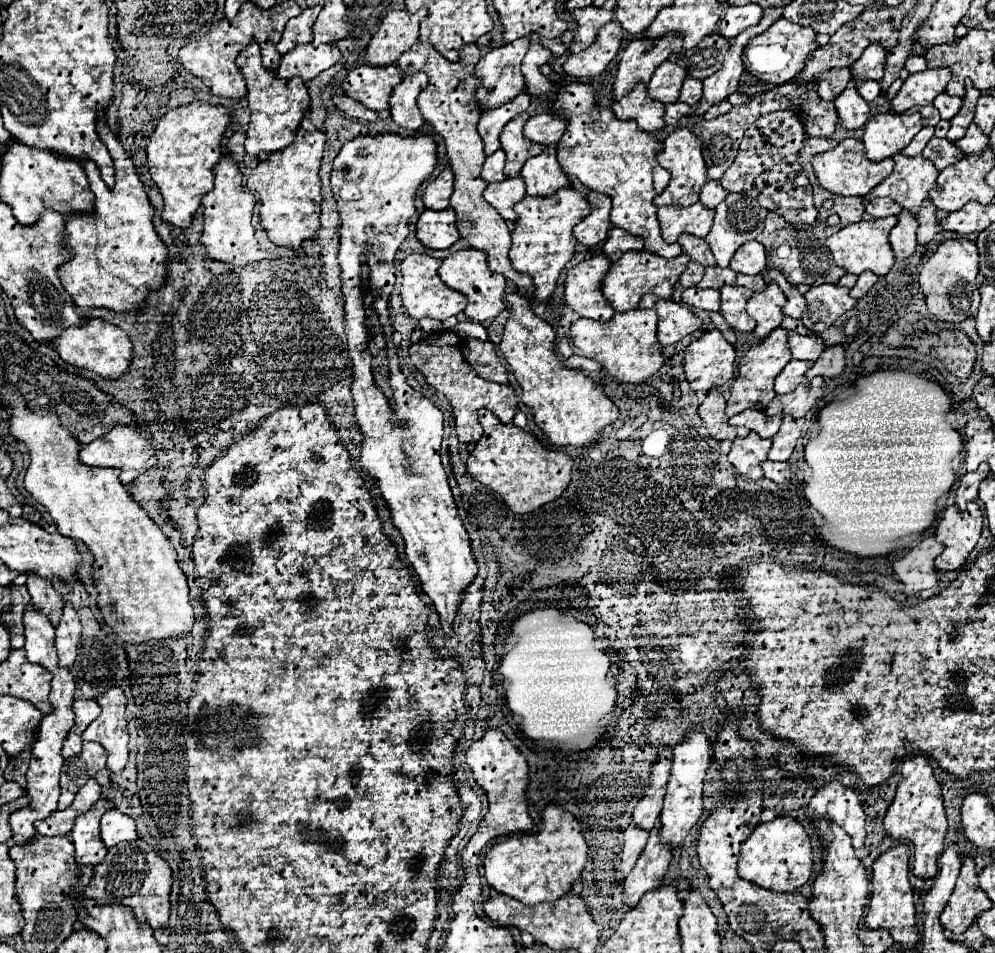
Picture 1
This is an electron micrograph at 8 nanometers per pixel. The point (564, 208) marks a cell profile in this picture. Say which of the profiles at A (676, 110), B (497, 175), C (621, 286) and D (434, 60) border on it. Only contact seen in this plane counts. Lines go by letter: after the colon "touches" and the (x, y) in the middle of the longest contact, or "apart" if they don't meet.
A: apart
B: apart
C: apart
D: touches (519, 270)

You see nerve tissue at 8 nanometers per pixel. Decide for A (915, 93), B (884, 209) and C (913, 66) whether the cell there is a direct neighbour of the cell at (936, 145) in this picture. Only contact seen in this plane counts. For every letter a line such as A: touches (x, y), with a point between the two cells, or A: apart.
A: apart
B: apart
C: apart

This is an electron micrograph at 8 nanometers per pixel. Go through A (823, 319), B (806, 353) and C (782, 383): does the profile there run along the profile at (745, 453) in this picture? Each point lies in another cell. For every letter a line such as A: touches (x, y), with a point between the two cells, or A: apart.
A: apart
B: apart
C: apart

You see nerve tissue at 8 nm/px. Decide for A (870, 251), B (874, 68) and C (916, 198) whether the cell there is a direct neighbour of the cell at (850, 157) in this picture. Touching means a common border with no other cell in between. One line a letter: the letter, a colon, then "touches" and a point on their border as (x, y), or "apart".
A: apart
B: apart
C: touches (884, 179)

